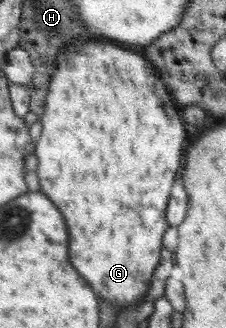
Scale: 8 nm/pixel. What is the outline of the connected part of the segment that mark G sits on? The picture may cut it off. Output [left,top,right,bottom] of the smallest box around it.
[34,41,189,310]

